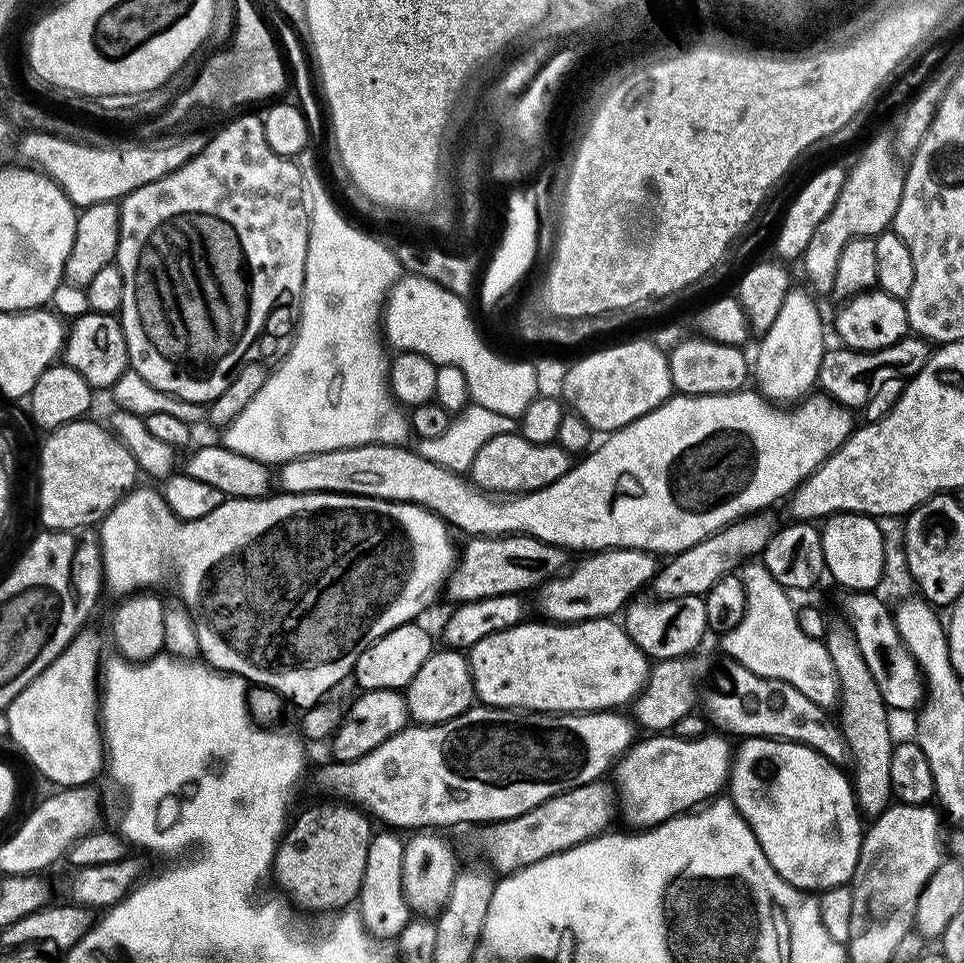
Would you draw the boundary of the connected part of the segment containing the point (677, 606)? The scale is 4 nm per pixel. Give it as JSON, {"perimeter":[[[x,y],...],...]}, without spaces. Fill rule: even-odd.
{"perimeter":[[[683,596],[662,600],[659,598],[636,598],[623,609],[622,627],[630,639],[639,646],[650,660],[672,660],[687,657],[708,632],[706,608],[703,597]]]}

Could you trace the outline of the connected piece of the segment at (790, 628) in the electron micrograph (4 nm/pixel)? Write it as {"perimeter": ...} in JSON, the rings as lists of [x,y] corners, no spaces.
{"perimeter":[[[758,560],[747,561],[738,575],[746,586],[746,615],[734,630],[721,635],[722,648],[730,656],[728,658],[759,677],[789,682],[790,686],[801,690],[802,694],[820,708],[830,710],[833,705],[835,707],[839,701],[840,680],[834,670],[833,659],[821,639],[807,636],[801,630],[797,620],[797,607],[788,590],[775,582],[764,564]]]}

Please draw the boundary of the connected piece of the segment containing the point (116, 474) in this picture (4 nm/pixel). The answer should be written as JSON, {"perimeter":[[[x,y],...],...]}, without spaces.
{"perimeter":[[[103,423],[90,424],[77,424],[71,425],[70,428],[64,428],[62,432],[58,432],[53,436],[53,440],[49,441],[48,448],[45,449],[44,456],[44,518],[48,521],[48,530],[55,530],[58,532],[71,532],[78,528],[87,528],[89,526],[99,525],[104,516],[120,501],[120,497],[125,492],[129,491],[137,483],[136,476],[138,477],[138,469],[134,458],[130,454],[130,450],[117,438],[111,431],[108,432],[103,428]]]}

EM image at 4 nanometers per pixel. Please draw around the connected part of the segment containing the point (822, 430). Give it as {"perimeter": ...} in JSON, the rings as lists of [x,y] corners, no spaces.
{"perimeter":[[[743,388],[739,392],[725,392],[722,395],[682,395],[674,394],[667,398],[659,407],[622,426],[616,432],[609,432],[603,437],[604,440],[595,445],[583,457],[581,462],[573,463],[568,469],[567,474],[558,478],[545,488],[539,488],[533,492],[523,494],[512,494],[507,498],[497,498],[495,495],[480,491],[471,479],[465,478],[461,473],[452,472],[443,468],[442,465],[428,461],[426,458],[408,446],[399,444],[363,444],[353,448],[339,448],[329,452],[315,452],[309,456],[299,456],[293,460],[285,460],[278,468],[278,488],[281,493],[291,494],[294,492],[337,492],[347,496],[365,496],[366,498],[378,498],[379,500],[393,500],[403,504],[416,504],[419,508],[430,510],[436,516],[440,517],[445,524],[453,529],[461,528],[462,531],[468,532],[469,537],[473,536],[533,536],[538,538],[544,544],[553,544],[565,550],[572,548],[588,548],[589,553],[600,552],[607,548],[637,548],[638,551],[648,551],[655,555],[673,556],[682,550],[693,548],[698,542],[705,540],[706,537],[712,536],[713,533],[719,532],[726,525],[732,524],[736,520],[744,519],[745,516],[755,515],[765,511],[766,507],[776,503],[778,500],[787,499],[792,492],[800,487],[801,484],[814,473],[821,463],[828,457],[832,456],[849,439],[854,431],[856,422],[852,420],[853,413],[829,399],[827,395],[821,392],[813,393],[804,398],[795,408],[784,409],[775,403],[763,398],[760,392],[752,388]]]}

